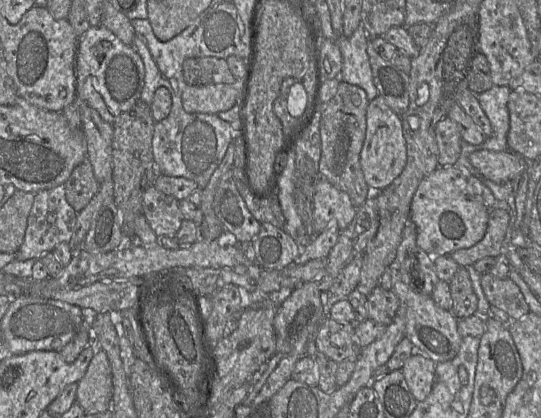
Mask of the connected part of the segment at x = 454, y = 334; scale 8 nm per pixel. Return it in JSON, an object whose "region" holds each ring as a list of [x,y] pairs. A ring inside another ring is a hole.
{"region":[[[393,265],[387,269],[392,271],[391,291],[399,298],[399,307],[403,309],[406,329],[405,337],[421,354],[430,358],[435,363],[452,360],[458,353],[462,336],[457,330],[458,318],[450,310],[439,307],[431,296],[414,292],[401,278],[399,271]]]}

